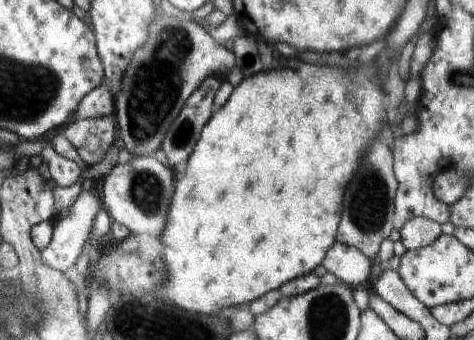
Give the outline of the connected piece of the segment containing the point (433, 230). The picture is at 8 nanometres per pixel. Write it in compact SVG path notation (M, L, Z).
M426 217L412 218L400 230L401 241L407 250L417 250L432 245L442 234L440 225Z

